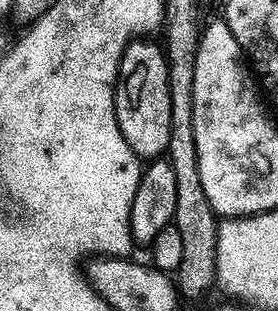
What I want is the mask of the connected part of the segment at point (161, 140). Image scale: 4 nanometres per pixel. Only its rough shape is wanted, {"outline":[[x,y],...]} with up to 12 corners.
{"outline":[[133,39],[118,63],[114,113],[127,149],[170,147],[165,51]]}

